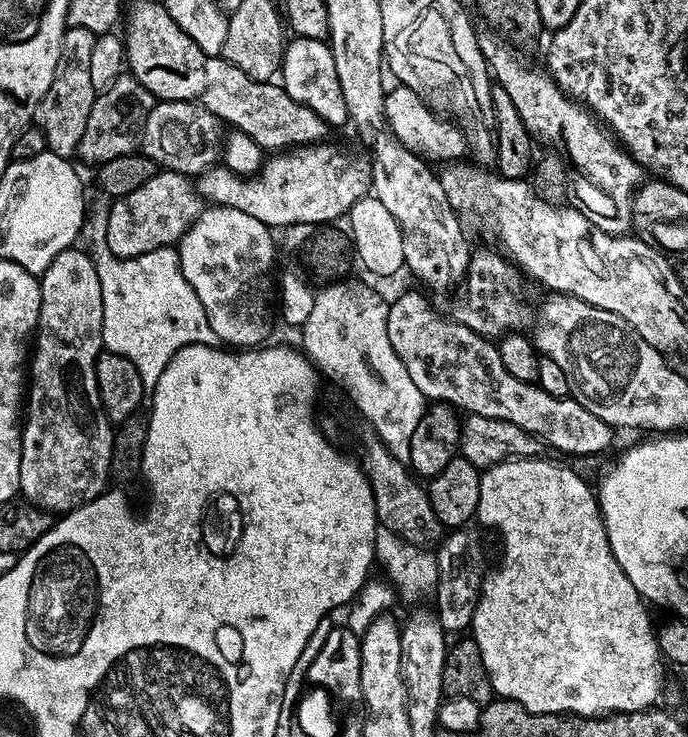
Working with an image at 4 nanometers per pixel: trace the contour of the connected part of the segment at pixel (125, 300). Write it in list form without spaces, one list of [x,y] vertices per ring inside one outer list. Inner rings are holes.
[[[103,211],[91,213],[90,228],[93,228],[90,255],[96,261],[98,278],[102,282],[102,338],[104,348],[109,352],[122,354],[134,362],[138,370],[138,378],[142,378],[145,389],[155,390],[158,386],[158,378],[162,378],[162,370],[174,358],[178,350],[182,350],[187,344],[210,344],[217,343],[214,330],[206,318],[206,310],[198,298],[198,294],[186,282],[186,278],[180,269],[180,254],[175,247],[169,246],[150,250],[141,256],[123,259],[115,256],[108,249],[105,236],[106,216]]]

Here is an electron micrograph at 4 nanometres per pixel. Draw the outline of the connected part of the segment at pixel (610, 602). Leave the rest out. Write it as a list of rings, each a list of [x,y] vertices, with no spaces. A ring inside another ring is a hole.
[[[549,458],[513,459],[496,464],[492,468],[483,469],[480,473],[480,493],[475,519],[481,520],[488,528],[497,528],[504,539],[504,561],[496,573],[485,575],[480,589],[478,606],[474,610],[474,618],[470,625],[471,639],[476,641],[485,663],[486,674],[489,675],[493,690],[497,697],[518,702],[526,710],[538,714],[571,714],[574,716],[599,716],[613,712],[642,712],[653,707],[660,696],[660,644],[656,640],[657,629],[652,628],[652,620],[648,617],[649,605],[638,590],[634,590],[634,582],[626,578],[622,566],[618,566],[618,558],[610,550],[610,542],[606,538],[604,517],[600,515],[600,505],[595,491],[588,489],[589,481],[576,471],[575,467],[555,464]]]

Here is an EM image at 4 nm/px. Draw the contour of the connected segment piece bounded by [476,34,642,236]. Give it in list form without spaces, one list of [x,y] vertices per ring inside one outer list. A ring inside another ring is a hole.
[[[495,34],[487,35],[477,35],[476,41],[482,50],[482,58],[488,62],[489,73],[494,77],[495,83],[504,88],[506,94],[510,94],[510,102],[514,102],[514,110],[518,110],[518,114],[522,118],[526,130],[532,135],[533,141],[549,140],[556,147],[553,148],[555,155],[566,162],[570,192],[573,197],[576,195],[577,201],[575,200],[575,203],[586,214],[586,218],[590,218],[590,222],[594,222],[594,226],[600,225],[598,218],[604,218],[604,230],[610,235],[625,235],[632,228],[632,198],[642,180],[640,165],[605,131],[601,121],[597,120],[583,104],[576,103],[572,97],[556,85],[556,81],[548,75],[547,71],[540,69],[539,72],[536,68],[527,68],[512,53],[515,51],[501,37]]]

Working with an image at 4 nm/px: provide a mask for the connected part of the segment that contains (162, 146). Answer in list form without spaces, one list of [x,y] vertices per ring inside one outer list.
[[[161,100],[153,103],[140,132],[138,148],[161,169],[192,178],[217,163],[222,152],[222,121],[195,101]]]

